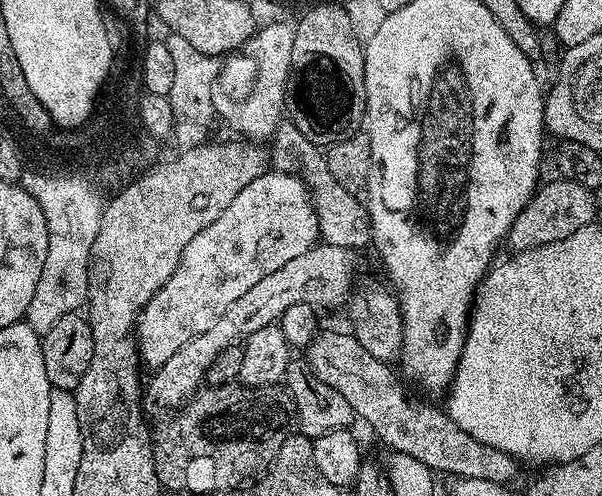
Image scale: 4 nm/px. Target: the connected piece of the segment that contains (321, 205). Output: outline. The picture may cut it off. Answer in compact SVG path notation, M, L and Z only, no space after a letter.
M285 120L272 134L267 146L267 158L276 169L296 174L309 187L317 213L317 229L328 245L354 252L360 252L364 246L370 245L371 231L366 203L362 199L360 202L357 199L360 197L354 191L343 188L343 184L339 184L335 176L331 176L331 168L327 168L327 160L318 143L307 140L307 136L303 136L297 126Z

